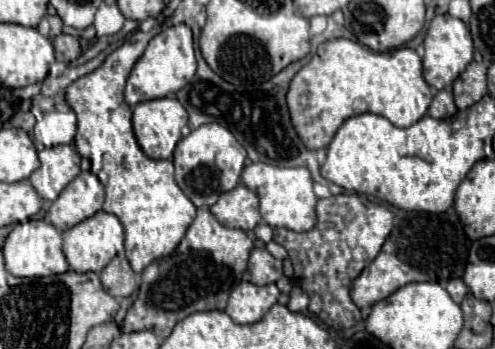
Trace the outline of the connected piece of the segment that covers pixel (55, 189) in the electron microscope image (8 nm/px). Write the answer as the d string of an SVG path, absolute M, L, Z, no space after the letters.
M73 145L43 149L39 153L39 161L41 165L31 173L29 181L39 197L47 201L55 201L57 195L81 173L81 155L73 149Z

